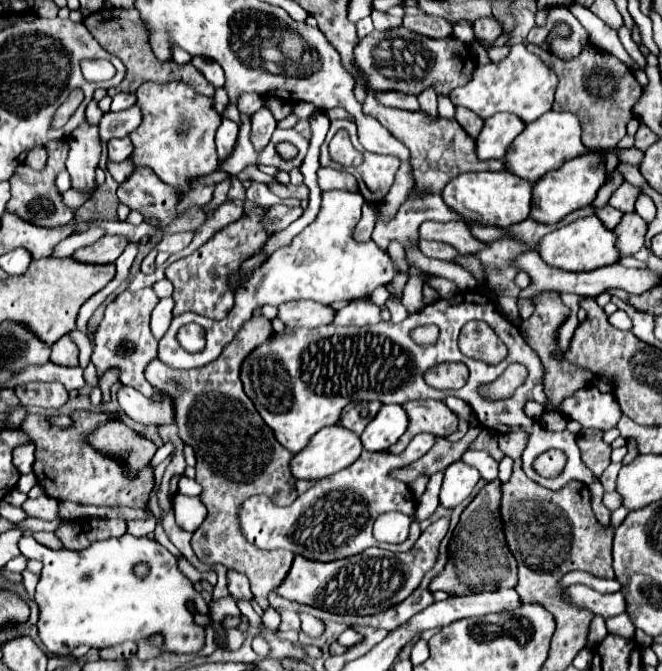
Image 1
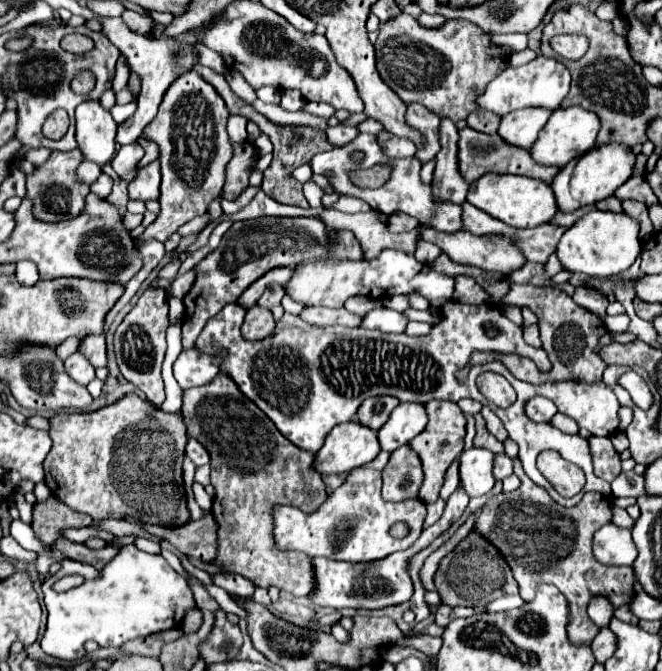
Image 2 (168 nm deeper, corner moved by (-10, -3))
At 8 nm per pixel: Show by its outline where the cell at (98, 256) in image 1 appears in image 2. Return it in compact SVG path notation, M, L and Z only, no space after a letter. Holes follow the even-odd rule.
M198 73L180 75L164 93L156 119L144 129L142 137L150 137L160 149L162 185L160 185L160 215L146 227L142 237L134 237L136 249L148 239L166 241L180 225L206 213L210 201L220 195L226 163L232 157L232 143L226 133L230 113L222 97Z

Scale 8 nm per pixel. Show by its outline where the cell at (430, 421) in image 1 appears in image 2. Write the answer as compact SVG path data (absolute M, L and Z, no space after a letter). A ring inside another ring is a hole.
M430 401L426 403L426 413L428 413L428 425L426 429L416 435L408 445L418 453L424 465L424 483L420 487L420 501L424 503L434 503L438 499L440 487L444 483L444 473L450 467L450 463L462 453L464 447L464 435L466 435L466 417L460 411L460 407L452 401Z

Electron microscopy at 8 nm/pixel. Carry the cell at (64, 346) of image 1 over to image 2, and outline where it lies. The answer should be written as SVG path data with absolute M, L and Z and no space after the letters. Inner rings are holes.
M88 335L82 339L78 351L84 353L84 357L94 365L94 367L106 367L106 343L104 335Z

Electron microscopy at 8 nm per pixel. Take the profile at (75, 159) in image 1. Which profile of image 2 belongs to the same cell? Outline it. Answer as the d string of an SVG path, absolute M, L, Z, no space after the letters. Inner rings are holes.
M84 101L76 107L76 141L84 161L104 167L116 151L116 121L98 101Z

